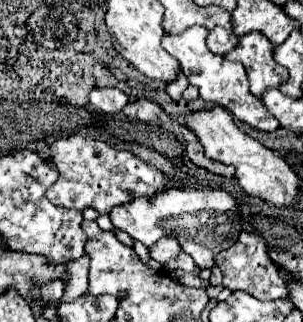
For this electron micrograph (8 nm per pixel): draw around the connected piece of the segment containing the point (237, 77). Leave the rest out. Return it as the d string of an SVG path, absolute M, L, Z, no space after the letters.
M195 25L191 29L183 31L181 35L165 35L163 47L171 57L175 57L181 63L183 73L189 77L189 83L199 89L199 95L205 103L225 107L227 111L233 113L233 117L237 117L239 121L243 121L255 129L277 131L279 121L269 115L269 111L263 107L263 103L259 99L255 99L255 95L251 95L249 77L245 73L245 67L241 63L227 61L225 57L211 53L205 45L205 35L207 35L207 29L201 25Z

